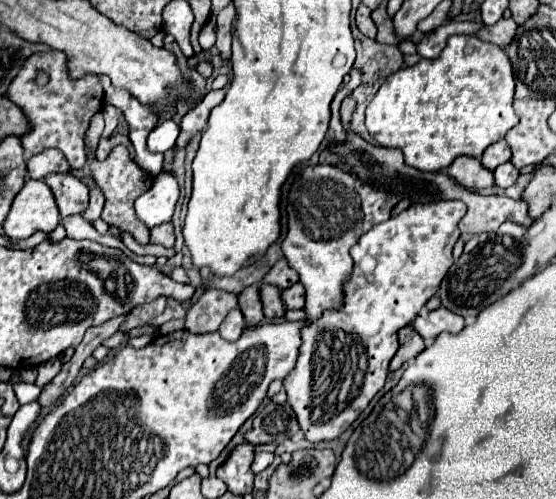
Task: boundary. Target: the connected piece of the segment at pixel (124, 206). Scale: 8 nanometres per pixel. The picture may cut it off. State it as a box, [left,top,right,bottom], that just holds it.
[88,145,154,244]

